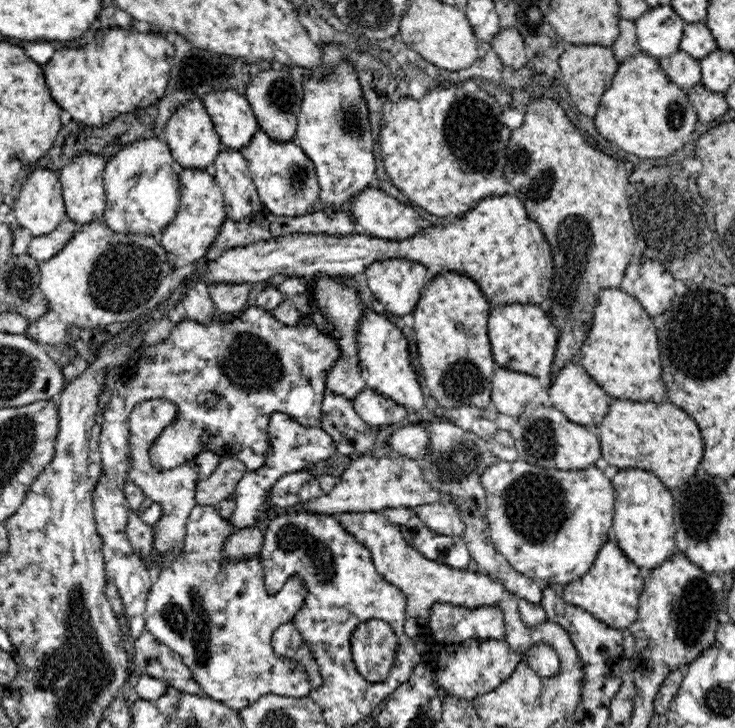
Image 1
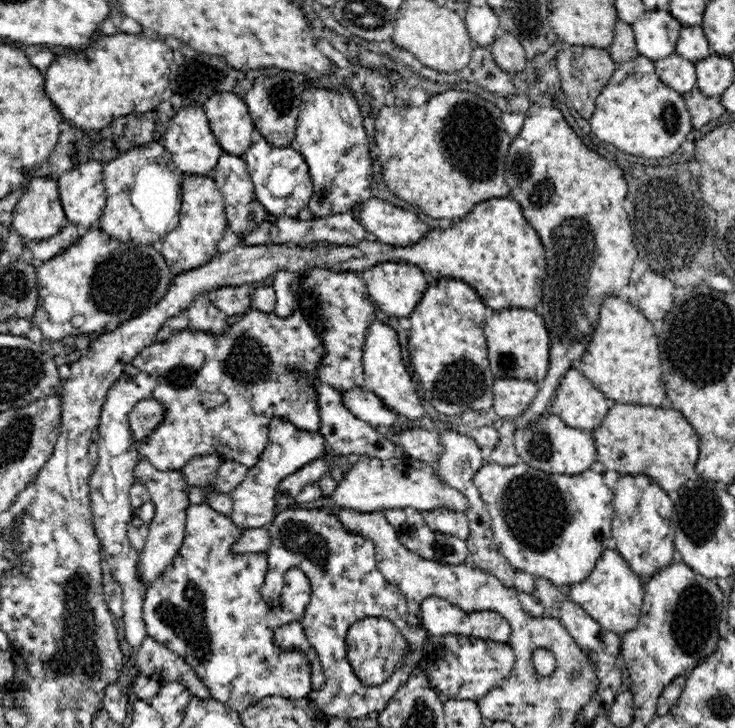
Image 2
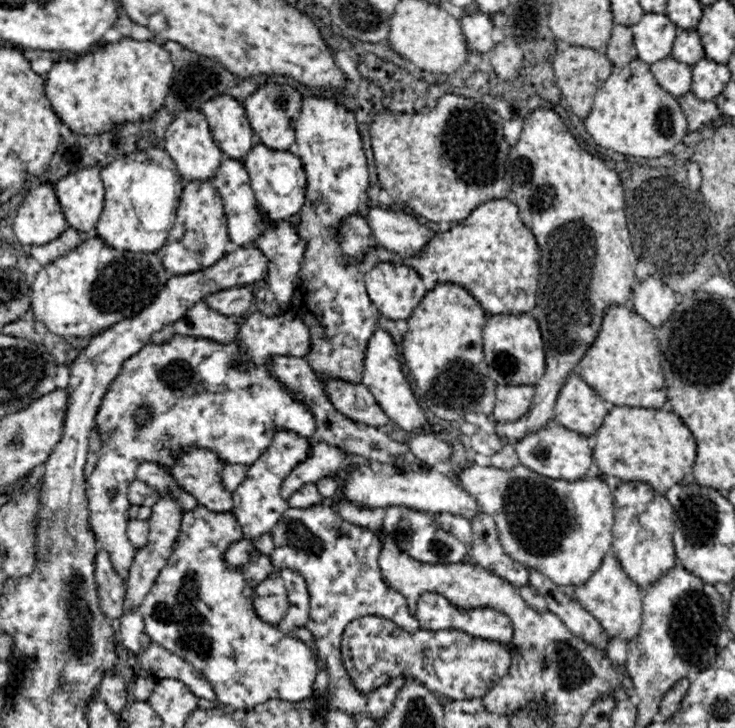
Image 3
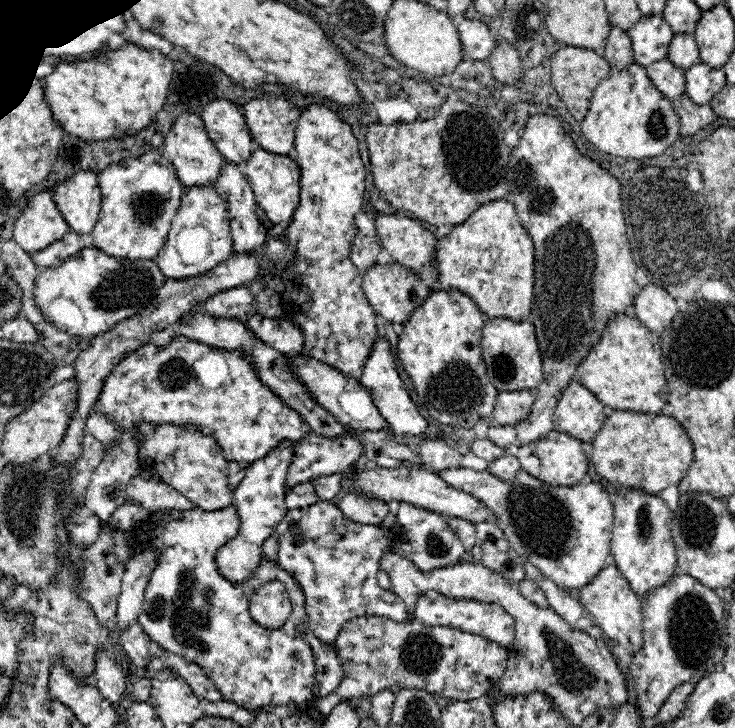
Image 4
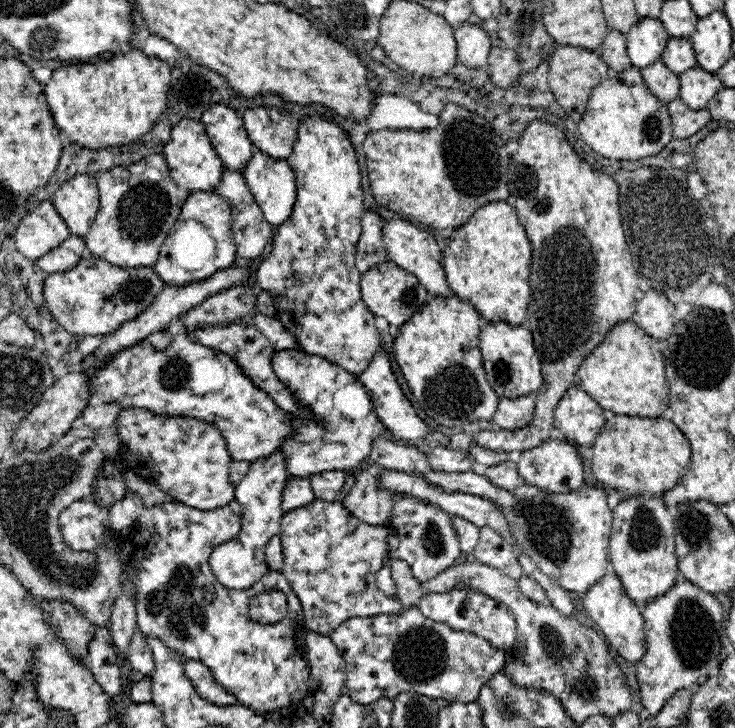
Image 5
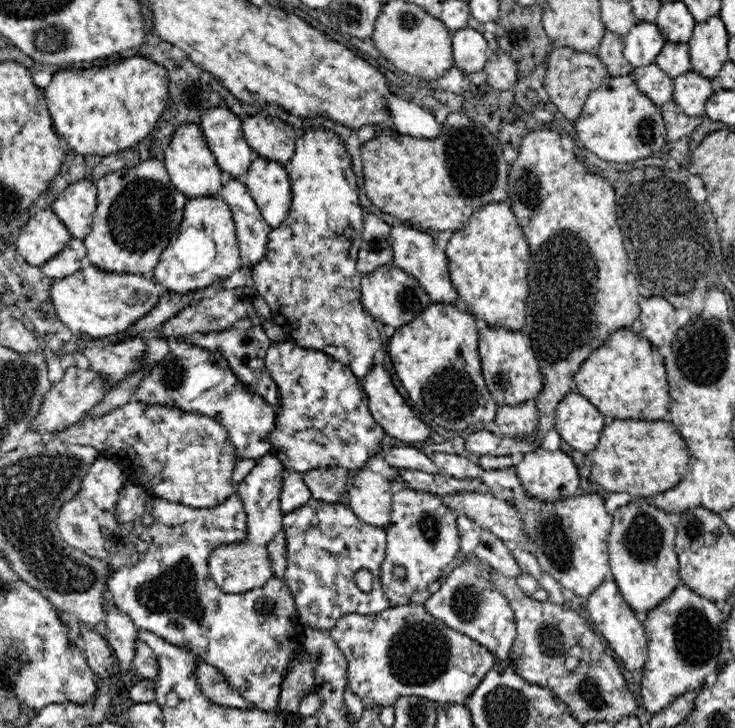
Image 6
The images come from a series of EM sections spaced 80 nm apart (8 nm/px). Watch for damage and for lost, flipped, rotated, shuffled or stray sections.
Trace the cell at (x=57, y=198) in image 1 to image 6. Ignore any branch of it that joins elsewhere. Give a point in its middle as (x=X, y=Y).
(x=41, y=240)

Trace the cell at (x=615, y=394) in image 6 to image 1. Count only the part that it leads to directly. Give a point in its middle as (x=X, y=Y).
(x=622, y=354)

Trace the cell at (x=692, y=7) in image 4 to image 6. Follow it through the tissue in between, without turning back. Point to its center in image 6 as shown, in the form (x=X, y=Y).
(x=675, y=22)

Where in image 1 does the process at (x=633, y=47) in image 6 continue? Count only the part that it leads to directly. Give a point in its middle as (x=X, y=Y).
(x=659, y=32)

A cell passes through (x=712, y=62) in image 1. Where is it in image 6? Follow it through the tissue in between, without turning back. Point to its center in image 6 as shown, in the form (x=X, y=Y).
(x=691, y=92)

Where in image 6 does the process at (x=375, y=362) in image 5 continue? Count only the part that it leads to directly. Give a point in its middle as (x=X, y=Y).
(x=389, y=409)

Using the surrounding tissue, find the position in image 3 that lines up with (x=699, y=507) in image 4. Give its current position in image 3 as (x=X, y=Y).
(x=699, y=507)

